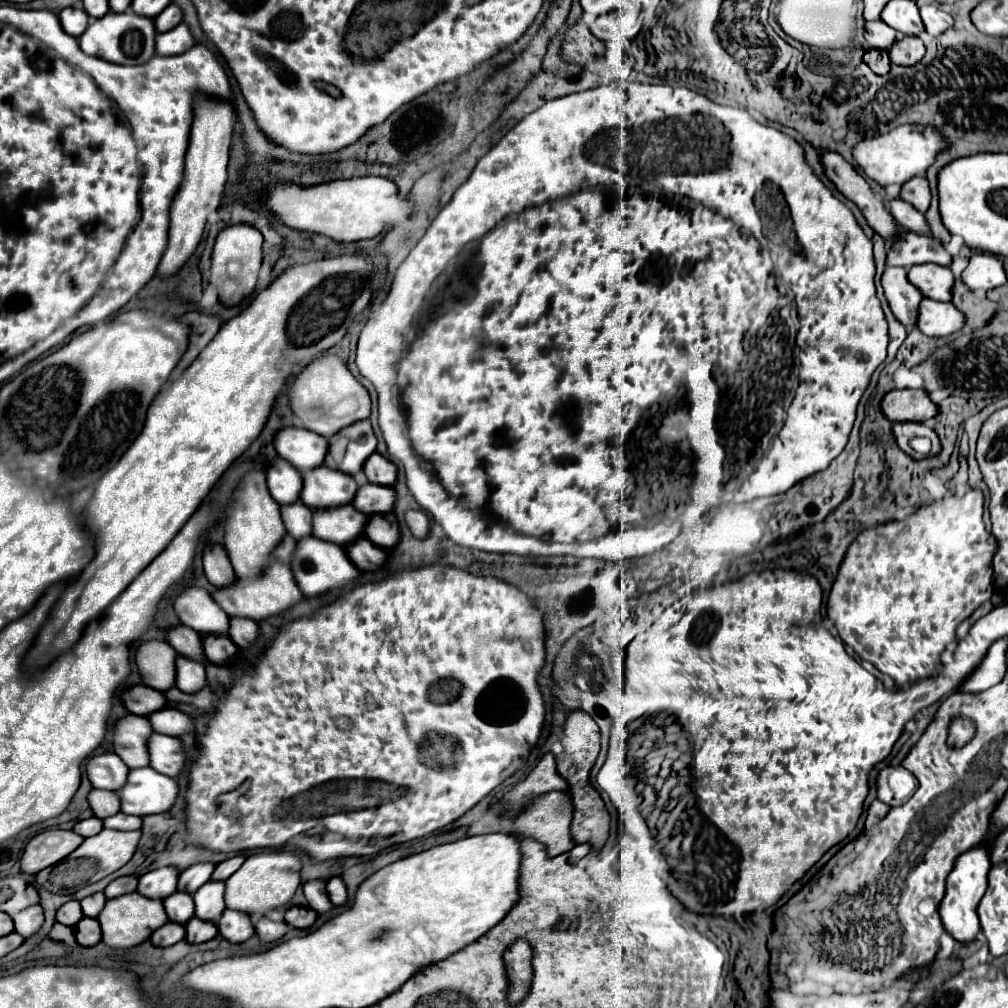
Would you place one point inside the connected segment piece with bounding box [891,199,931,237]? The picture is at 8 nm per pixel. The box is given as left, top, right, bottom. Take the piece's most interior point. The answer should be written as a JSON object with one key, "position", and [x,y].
{"position":[906,215]}

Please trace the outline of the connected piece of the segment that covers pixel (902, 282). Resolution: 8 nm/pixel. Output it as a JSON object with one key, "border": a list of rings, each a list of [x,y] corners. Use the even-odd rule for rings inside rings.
{"border":[[[885,267],[881,285],[885,291],[885,297],[889,301],[889,307],[893,315],[907,327],[915,327],[915,311],[919,307],[919,301],[923,299],[921,291],[909,283],[907,269],[903,267]]]}

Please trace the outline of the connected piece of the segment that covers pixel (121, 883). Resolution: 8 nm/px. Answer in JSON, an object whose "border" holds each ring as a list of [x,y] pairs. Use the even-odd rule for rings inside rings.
{"border":[[[127,875],[127,877],[119,877],[115,881],[111,881],[107,887],[105,887],[105,897],[107,899],[115,899],[115,897],[121,897],[121,895],[127,895],[127,893],[133,893],[137,887],[137,877],[133,875]]]}

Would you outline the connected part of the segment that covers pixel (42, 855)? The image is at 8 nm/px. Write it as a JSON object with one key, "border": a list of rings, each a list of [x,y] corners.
{"border":[[[49,829],[35,835],[23,849],[21,873],[35,875],[45,867],[63,861],[71,851],[75,851],[75,847],[79,847],[79,843],[83,843],[83,837],[73,831]]]}

